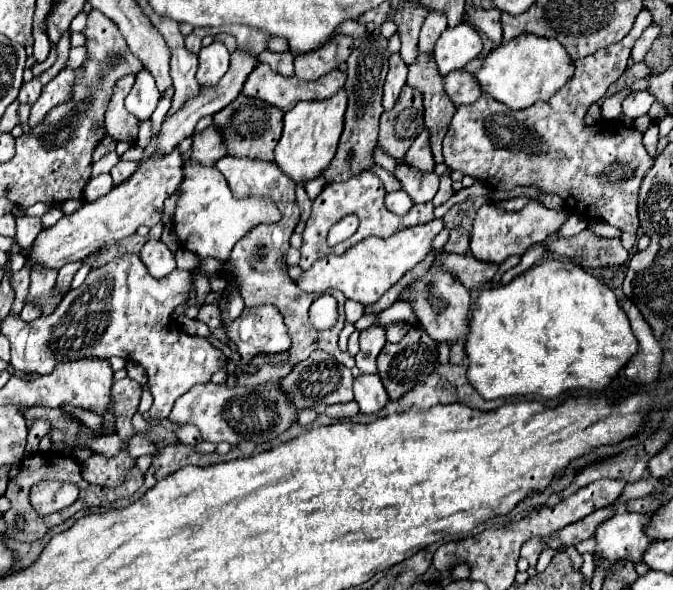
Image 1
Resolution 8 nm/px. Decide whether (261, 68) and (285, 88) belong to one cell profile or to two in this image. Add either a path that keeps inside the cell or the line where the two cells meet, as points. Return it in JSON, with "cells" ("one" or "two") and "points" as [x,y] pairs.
{"cells":"one","points":[[269,76]]}

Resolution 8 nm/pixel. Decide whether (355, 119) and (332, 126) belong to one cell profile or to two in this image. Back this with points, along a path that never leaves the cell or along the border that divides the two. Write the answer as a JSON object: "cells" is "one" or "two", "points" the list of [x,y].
{"cells":"two","points":[[321,175],[322,171],[335,157],[340,137],[344,130],[344,117],[348,104],[348,90],[345,87]]}

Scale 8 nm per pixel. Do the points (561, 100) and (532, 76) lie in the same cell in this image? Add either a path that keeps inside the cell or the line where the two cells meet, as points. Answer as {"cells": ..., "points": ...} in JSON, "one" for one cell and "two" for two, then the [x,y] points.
{"cells":"two","points":[[483,94],[491,95],[496,101],[500,101],[500,103],[515,110],[531,107],[536,101],[549,101],[550,97],[574,76],[573,60]]}

